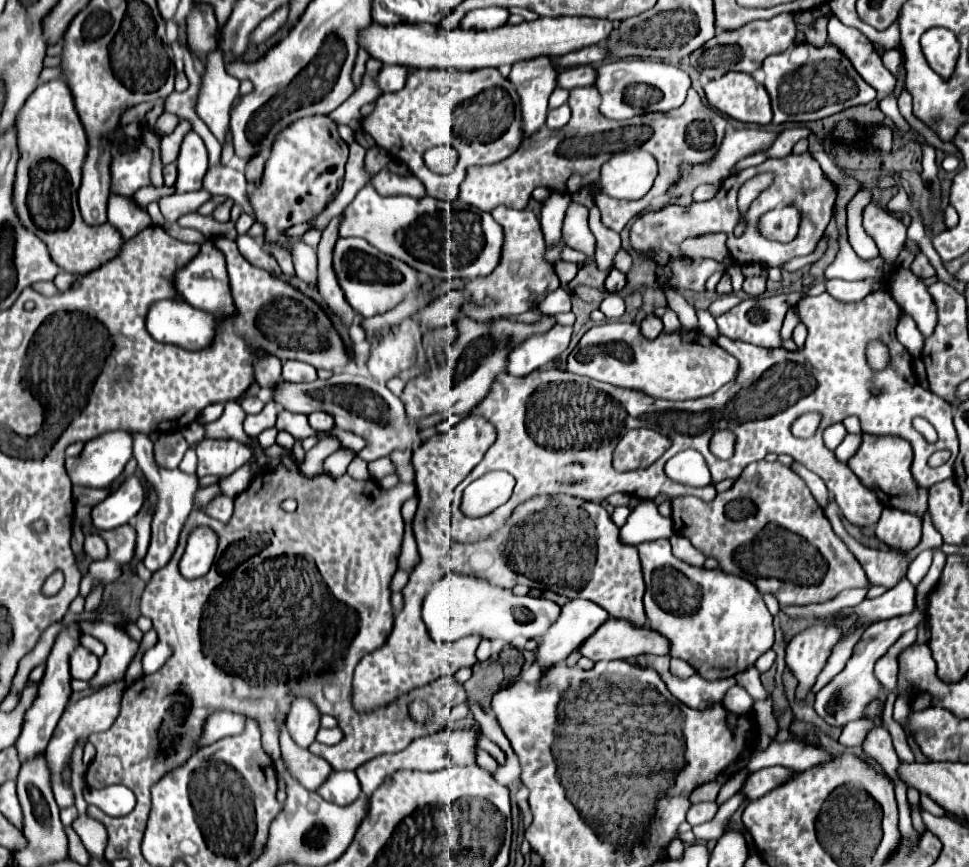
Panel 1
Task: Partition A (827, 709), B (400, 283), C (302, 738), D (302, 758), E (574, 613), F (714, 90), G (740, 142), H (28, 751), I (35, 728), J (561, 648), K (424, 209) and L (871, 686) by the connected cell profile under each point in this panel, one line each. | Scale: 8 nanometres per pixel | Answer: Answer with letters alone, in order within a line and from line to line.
A L
B
C
D
E J
F
G
H I
K

